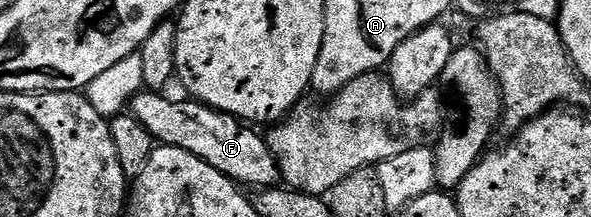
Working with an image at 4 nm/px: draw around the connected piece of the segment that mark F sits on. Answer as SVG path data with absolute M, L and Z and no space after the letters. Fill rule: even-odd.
M144 89L135 95L129 103L129 113L149 132L156 143L170 146L172 150L184 150L197 156L205 164L217 168L232 183L252 186L258 192L280 185L279 165L273 156L266 137L258 134L254 125L241 118L234 118L229 112L204 106L202 102L186 100L178 102L175 98L166 98L163 92Z

